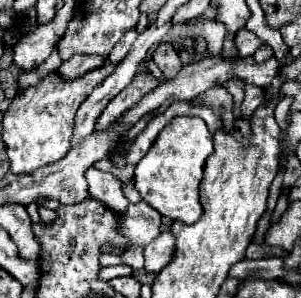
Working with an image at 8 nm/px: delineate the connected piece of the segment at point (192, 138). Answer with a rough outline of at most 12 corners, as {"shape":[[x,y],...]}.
{"shape":[[176,116],[136,164],[134,188],[162,216],[194,224],[214,144]]}

